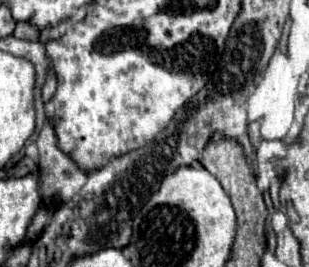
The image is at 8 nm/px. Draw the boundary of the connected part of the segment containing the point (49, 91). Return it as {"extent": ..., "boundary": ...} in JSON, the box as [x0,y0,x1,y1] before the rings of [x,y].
{"extent":[42,71,56,103],"boundary":[[[48,71],[46,83],[44,83],[44,87],[42,87],[42,99],[44,99],[44,103],[50,101],[50,97],[54,95],[54,91],[56,91],[56,77],[54,77],[52,71]]]}

